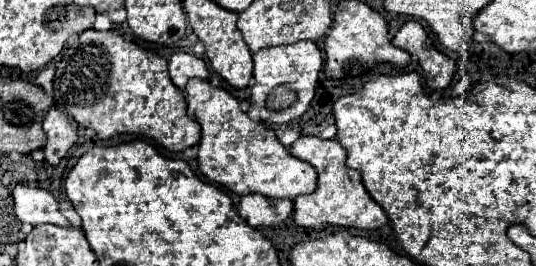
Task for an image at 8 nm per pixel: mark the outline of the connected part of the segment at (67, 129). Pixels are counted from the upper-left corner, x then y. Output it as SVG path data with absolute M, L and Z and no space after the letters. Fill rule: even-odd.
M54 105L44 115L44 131L48 135L48 141L46 141L46 147L44 147L44 155L46 155L44 159L50 165L58 165L58 161L78 141L76 127L70 123L68 115L64 115L64 111L60 111Z

